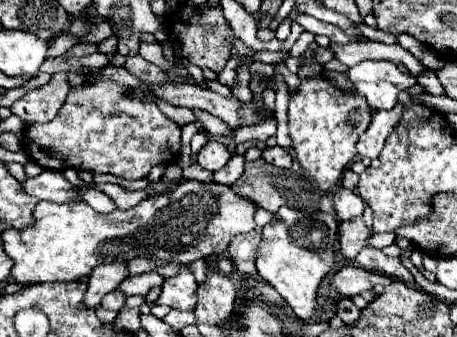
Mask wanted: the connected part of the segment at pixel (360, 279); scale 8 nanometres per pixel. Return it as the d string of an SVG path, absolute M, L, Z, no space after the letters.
M347 265L333 275L333 287L337 289L337 293L341 293L345 297L359 295L365 289L373 289L375 285L387 285L391 281L393 279L387 275L371 273L361 267L353 267L353 265Z

